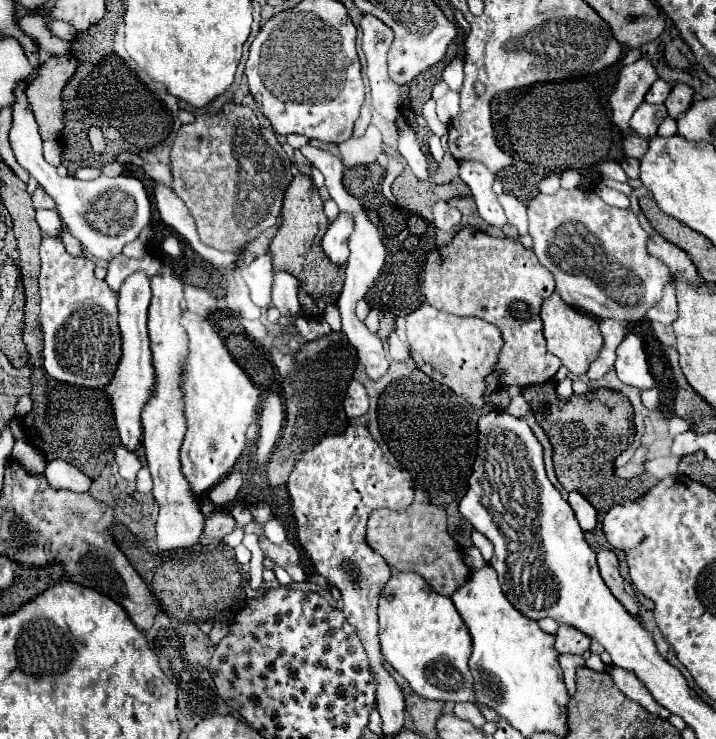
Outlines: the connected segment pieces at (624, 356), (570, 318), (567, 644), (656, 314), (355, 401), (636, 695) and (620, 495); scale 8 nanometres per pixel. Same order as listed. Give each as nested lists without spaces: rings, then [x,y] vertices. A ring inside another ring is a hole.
[[[626,334],[626,338],[622,340],[622,344],[616,350],[616,372],[618,378],[628,384],[634,386],[638,390],[648,390],[654,388],[654,378],[650,374],[648,362],[646,362],[646,354],[642,348],[642,340],[636,334]]]
[[[552,294],[542,302],[540,308],[540,318],[544,324],[544,338],[546,338],[546,348],[554,356],[562,360],[562,364],[574,374],[574,376],[584,376],[590,362],[596,360],[600,348],[602,348],[602,334],[598,330],[598,320],[592,316],[586,316],[578,312],[576,308],[564,304],[564,300],[558,294]]]
[[[564,624],[558,626],[558,630],[556,630],[556,650],[560,654],[566,654],[566,652],[584,654],[588,648],[590,648],[590,638],[584,632],[580,632],[572,626],[564,626]]]
[[[668,284],[664,288],[664,296],[662,300],[652,306],[652,310],[648,312],[648,318],[654,320],[654,322],[660,322],[660,324],[672,324],[678,316],[678,306],[676,306],[676,290],[672,284]]]
[[[356,380],[350,382],[346,400],[344,400],[344,410],[348,418],[358,418],[368,412],[368,394],[362,384],[356,384]]]
[[[608,666],[606,670],[608,670],[608,674],[614,680],[614,684],[618,686],[618,690],[624,696],[628,696],[630,700],[634,700],[640,706],[648,708],[648,712],[654,714],[654,716],[660,716],[660,718],[668,718],[670,716],[670,712],[666,708],[660,708],[660,704],[650,696],[650,692],[644,690],[644,684],[632,672],[626,672],[624,668],[618,668],[618,666]]]
[[[548,382],[542,386],[524,388],[522,396],[530,404],[536,422],[544,428],[554,448],[558,482],[564,486],[564,490],[580,492],[596,508],[600,518],[616,504],[616,500],[636,500],[658,482],[648,472],[632,480],[614,476],[614,460],[634,440],[636,430],[632,404],[622,392],[598,388],[586,394],[572,394],[568,400],[562,400],[556,394],[556,382]]]

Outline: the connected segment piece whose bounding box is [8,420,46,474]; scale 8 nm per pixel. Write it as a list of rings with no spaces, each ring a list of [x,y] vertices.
[[[10,420],[8,426],[14,434],[14,448],[12,448],[10,460],[16,460],[18,464],[22,464],[28,470],[28,474],[42,474],[44,468],[46,468],[44,456],[32,444],[28,444],[28,440],[22,434],[22,430],[18,428],[16,420]]]

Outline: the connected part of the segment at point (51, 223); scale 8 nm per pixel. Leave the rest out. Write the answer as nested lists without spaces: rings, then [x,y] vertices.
[[[36,210],[36,222],[46,236],[60,236],[62,220],[54,210]]]

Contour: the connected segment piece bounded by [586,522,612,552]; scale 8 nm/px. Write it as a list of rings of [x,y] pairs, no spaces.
[[[598,522],[596,524],[596,528],[594,528],[594,532],[590,532],[588,534],[588,544],[590,544],[590,548],[594,550],[594,552],[598,552],[598,550],[612,550],[612,546],[608,544],[608,540],[604,538],[604,534],[602,534],[602,528],[600,528],[602,524]]]

